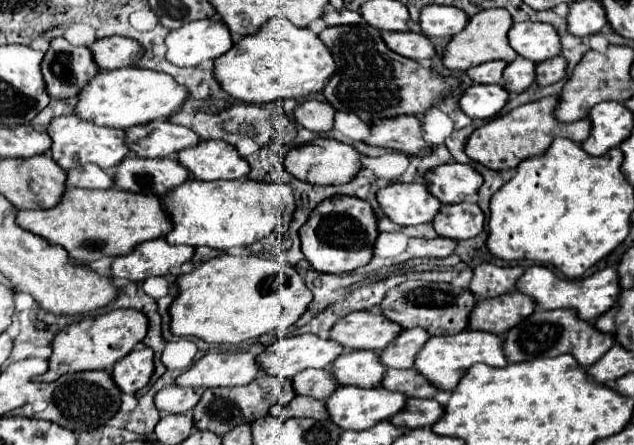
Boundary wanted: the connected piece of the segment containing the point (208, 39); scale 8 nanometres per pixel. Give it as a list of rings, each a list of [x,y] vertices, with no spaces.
[[[219,18],[195,20],[171,30],[165,38],[167,60],[175,66],[197,66],[231,50],[233,40],[227,24]]]

